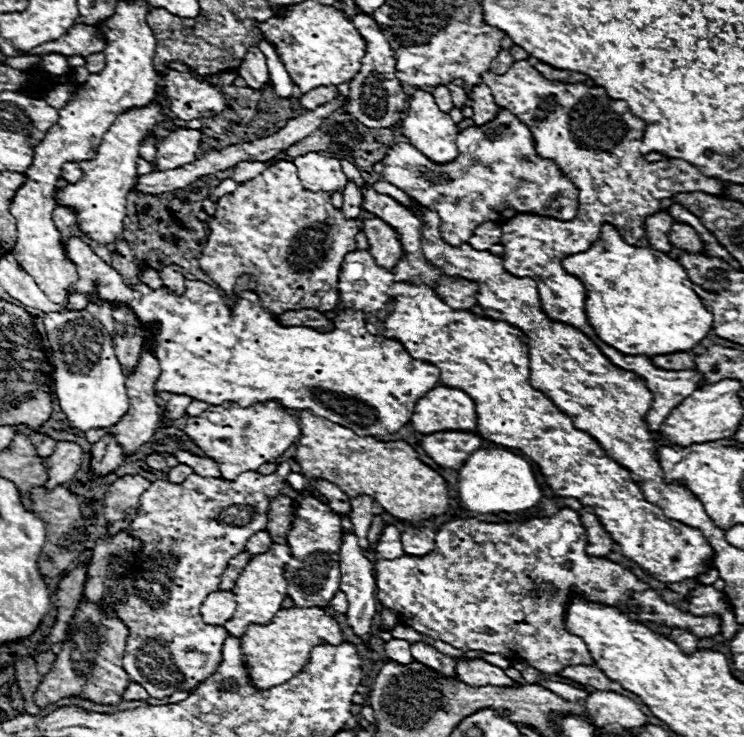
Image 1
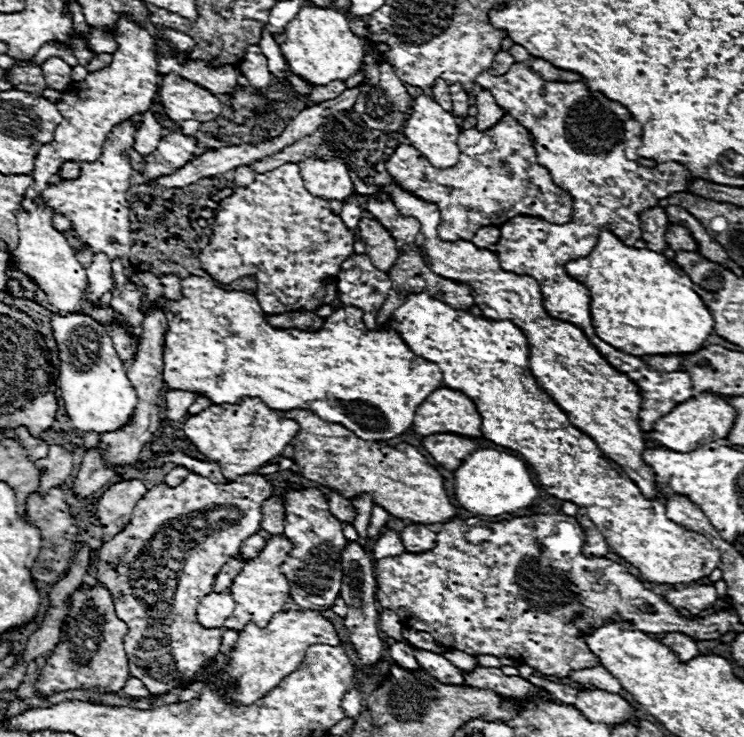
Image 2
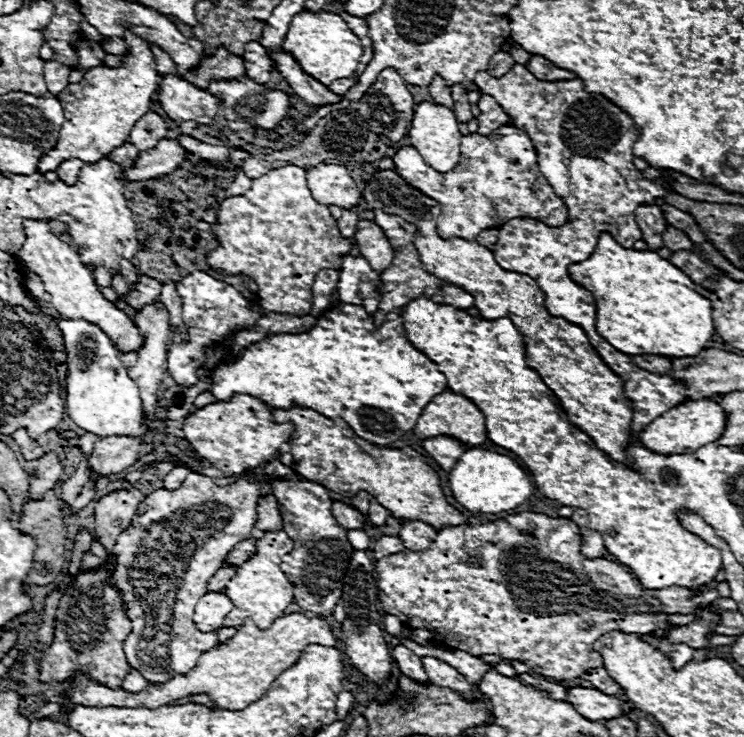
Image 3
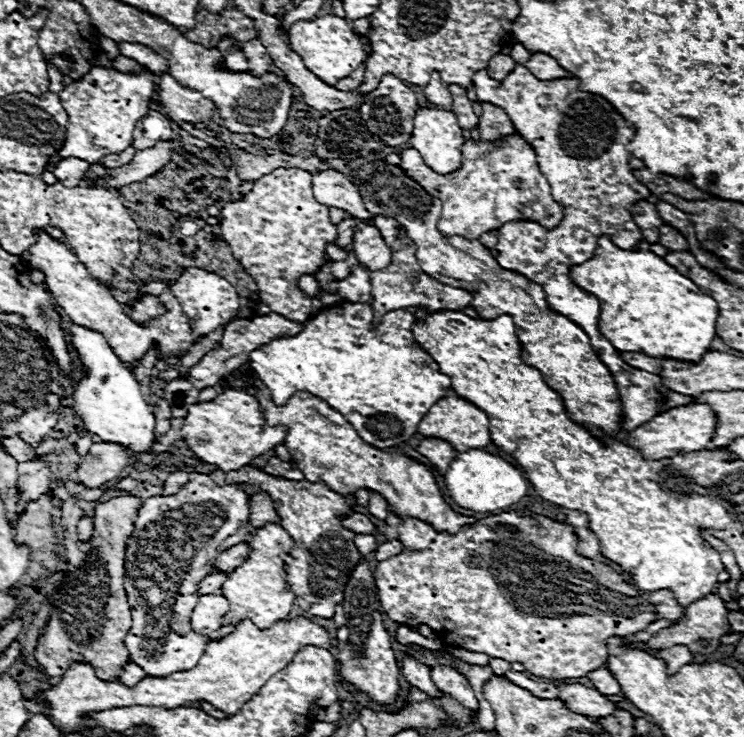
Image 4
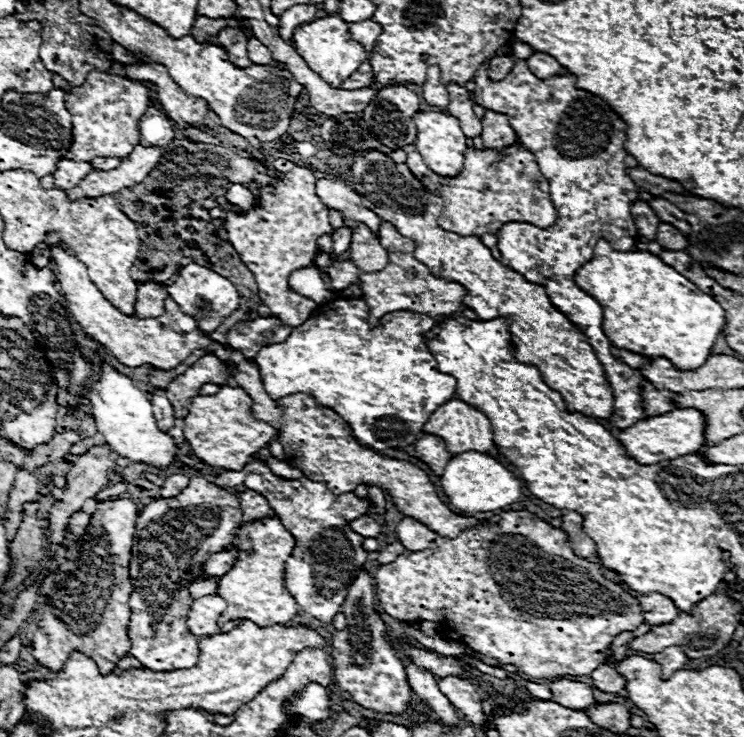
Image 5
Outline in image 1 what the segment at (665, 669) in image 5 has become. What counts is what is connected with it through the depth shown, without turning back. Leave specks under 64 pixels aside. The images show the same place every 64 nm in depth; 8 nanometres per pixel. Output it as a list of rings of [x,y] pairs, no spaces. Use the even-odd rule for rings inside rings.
[[[674,628],[672,632],[670,632],[670,638],[676,642],[676,644],[680,644],[680,648],[682,650],[686,650],[686,652],[694,652],[696,650],[696,644],[698,644],[698,638],[690,632],[690,630],[684,630],[684,628]]]

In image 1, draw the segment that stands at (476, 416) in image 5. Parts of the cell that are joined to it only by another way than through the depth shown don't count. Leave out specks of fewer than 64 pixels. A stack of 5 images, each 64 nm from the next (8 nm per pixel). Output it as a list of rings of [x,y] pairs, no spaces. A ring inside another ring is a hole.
[[[436,386],[416,402],[410,422],[414,430],[422,434],[434,434],[440,430],[476,432],[476,410],[466,392]]]

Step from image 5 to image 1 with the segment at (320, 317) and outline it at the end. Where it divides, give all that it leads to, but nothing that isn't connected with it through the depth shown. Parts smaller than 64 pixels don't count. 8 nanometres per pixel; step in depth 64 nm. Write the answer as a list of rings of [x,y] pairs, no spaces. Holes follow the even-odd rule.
[[[78,236],[64,238],[62,244],[66,248],[66,258],[78,268],[78,284],[70,286],[72,294],[92,294],[96,290],[98,300],[88,298],[88,302],[128,306],[140,320],[144,344],[160,364],[156,392],[186,394],[192,400],[202,400],[214,406],[222,402],[238,402],[242,406],[250,406],[256,402],[278,400],[286,408],[310,410],[316,416],[352,428],[358,436],[380,436],[392,434],[410,422],[418,398],[440,384],[440,370],[434,364],[414,360],[398,340],[370,334],[366,330],[364,312],[354,312],[348,308],[342,310],[338,314],[338,326],[332,332],[318,332],[308,326],[282,326],[278,320],[274,320],[272,312],[262,308],[260,296],[252,290],[244,290],[242,308],[232,308],[228,306],[220,288],[200,280],[186,280],[186,290],[182,296],[168,292],[168,288],[152,290],[146,284],[130,286]]]

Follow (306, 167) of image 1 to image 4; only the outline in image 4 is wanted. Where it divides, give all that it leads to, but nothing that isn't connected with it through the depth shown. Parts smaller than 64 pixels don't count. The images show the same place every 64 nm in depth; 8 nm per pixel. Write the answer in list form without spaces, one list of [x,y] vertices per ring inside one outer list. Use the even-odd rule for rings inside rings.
[[[322,170],[312,174],[312,192],[320,204],[328,208],[340,208],[354,218],[368,220],[370,212],[362,204],[362,196],[358,188],[338,170]]]

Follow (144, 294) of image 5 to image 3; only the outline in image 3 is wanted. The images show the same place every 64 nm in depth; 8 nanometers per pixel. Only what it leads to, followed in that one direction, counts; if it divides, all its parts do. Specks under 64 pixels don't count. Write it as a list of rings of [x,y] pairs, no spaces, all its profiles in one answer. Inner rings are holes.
[[[160,302],[148,304],[144,306],[138,314],[136,314],[136,326],[142,332],[142,336],[146,336],[142,348],[138,350],[138,360],[132,368],[128,368],[130,378],[138,384],[138,392],[142,396],[142,410],[146,414],[146,424],[148,428],[154,428],[156,424],[156,392],[160,388],[160,382],[166,374],[166,352],[168,352],[168,344],[170,344],[170,326],[168,326],[168,312]]]

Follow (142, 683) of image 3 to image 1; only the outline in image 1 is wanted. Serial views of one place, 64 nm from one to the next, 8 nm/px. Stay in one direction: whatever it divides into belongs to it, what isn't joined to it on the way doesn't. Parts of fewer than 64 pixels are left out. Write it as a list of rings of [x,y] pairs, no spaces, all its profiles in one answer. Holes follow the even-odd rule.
[[[132,682],[132,684],[126,688],[126,692],[124,692],[122,698],[124,698],[124,700],[148,700],[150,696],[148,696],[148,692],[146,692],[140,684]]]

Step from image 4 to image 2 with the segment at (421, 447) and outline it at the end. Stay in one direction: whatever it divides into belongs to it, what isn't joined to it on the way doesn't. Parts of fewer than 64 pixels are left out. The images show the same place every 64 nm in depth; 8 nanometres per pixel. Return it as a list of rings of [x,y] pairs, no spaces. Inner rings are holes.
[[[432,434],[422,440],[422,446],[438,464],[456,470],[456,466],[478,448],[478,442],[458,434]]]

